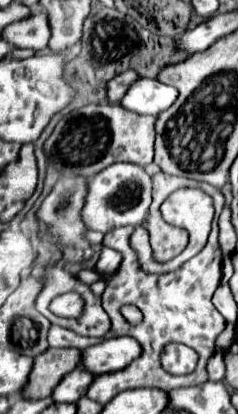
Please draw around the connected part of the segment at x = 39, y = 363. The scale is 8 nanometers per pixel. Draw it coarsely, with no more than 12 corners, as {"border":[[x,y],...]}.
{"border":[[49,348],[35,358],[25,398],[51,396],[81,368],[83,350]]}

